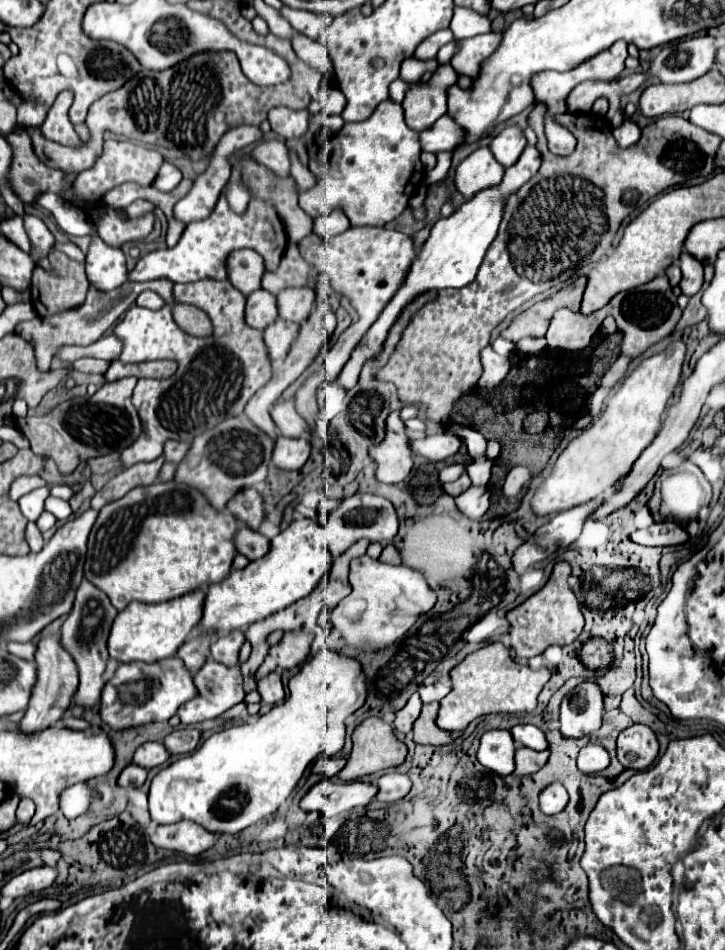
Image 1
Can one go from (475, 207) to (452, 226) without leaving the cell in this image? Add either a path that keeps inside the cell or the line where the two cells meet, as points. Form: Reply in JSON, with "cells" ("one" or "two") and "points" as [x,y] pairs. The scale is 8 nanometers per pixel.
{"cells":"one","points":[[464,216]]}

